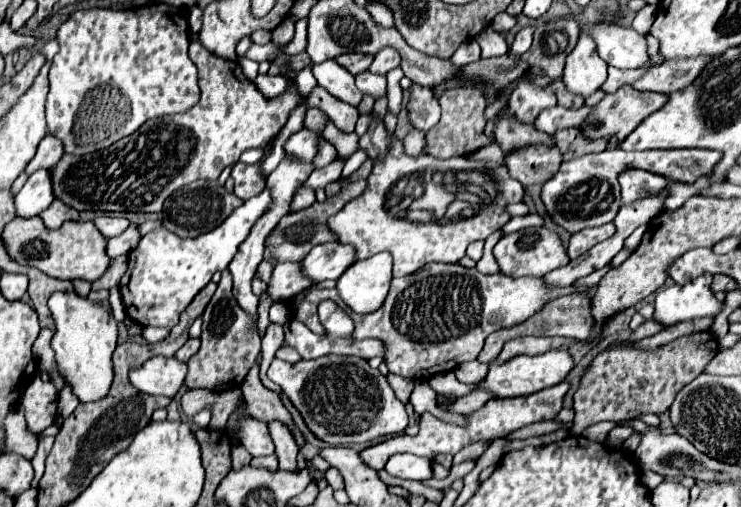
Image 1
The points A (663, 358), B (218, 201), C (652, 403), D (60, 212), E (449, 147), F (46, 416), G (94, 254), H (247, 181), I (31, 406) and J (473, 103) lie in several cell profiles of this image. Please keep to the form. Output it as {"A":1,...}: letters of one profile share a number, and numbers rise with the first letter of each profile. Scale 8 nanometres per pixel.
{"A":1,"B":2,"C":1,"D":3,"E":4,"F":5,"G":6,"H":7,"I":5,"J":4}

